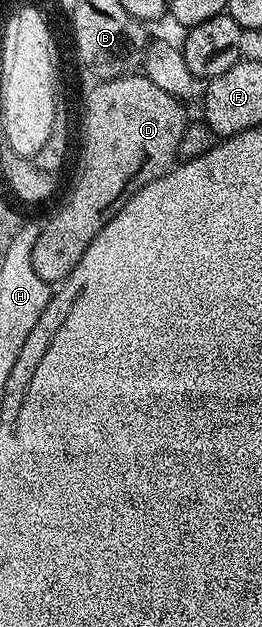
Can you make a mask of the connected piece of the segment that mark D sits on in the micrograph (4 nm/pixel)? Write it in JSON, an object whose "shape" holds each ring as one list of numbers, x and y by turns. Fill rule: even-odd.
{"shape":[[147,75,139,80,122,80,118,78,109,84,107,87,99,88,98,92,95,92,94,96,91,96,91,108,88,111,89,115,89,174,84,178,83,183,79,185,79,190,75,192,75,195,67,196,64,199,64,204,60,206,55,212,55,217,46,225,45,223,40,227,39,237,34,246,33,252,33,268,37,270,37,274,41,274,41,278,46,284,52,286,58,286,66,280,68,274,81,262,81,258,87,254,87,251,93,247,97,234,103,232,105,225,110,224,113,217,119,215,119,211,126,208,127,203,133,200,138,192,143,191,143,188,147,184,154,184,163,176,167,175,169,169,176,163,178,157,178,147,181,146,182,135,185,134,185,130,189,123,189,117,184,105,173,94,165,94,165,90,161,90,161,86,157,86,152,82]]}

